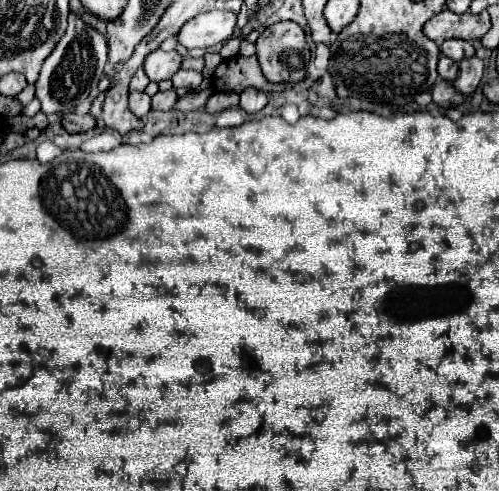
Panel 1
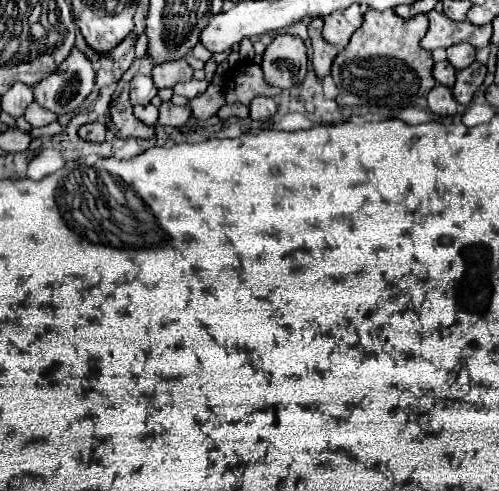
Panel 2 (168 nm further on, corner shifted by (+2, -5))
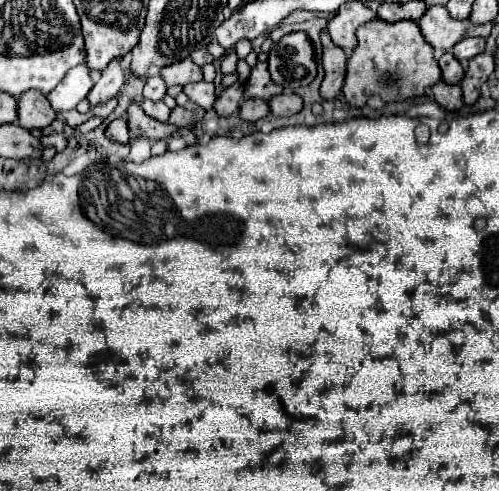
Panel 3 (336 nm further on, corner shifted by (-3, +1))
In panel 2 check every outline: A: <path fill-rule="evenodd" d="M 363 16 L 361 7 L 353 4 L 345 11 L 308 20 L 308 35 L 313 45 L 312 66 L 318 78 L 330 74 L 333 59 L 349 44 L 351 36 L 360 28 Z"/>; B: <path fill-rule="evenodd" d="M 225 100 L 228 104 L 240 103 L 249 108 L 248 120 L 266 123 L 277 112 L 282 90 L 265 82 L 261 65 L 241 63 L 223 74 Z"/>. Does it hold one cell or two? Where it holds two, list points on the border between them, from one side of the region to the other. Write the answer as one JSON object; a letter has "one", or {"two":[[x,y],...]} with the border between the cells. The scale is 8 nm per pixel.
{"A":{"two":[[321,18],[323,22],[321,34],[338,50]]},"B":{"two":[[276,99],[270,96],[257,95],[248,104],[248,107]]}}

